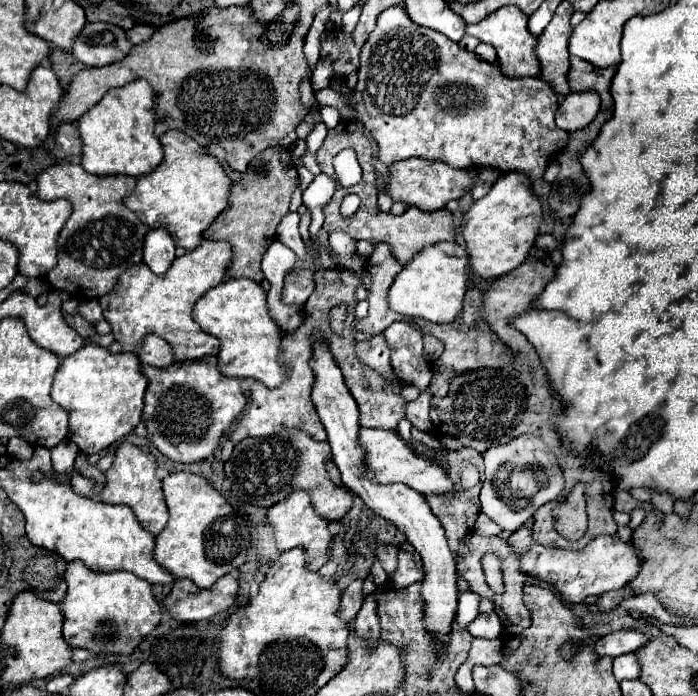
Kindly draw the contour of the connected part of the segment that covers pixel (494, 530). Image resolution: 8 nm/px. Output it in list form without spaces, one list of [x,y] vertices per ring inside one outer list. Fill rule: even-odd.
[[[479,514],[475,526],[473,526],[473,532],[475,534],[481,534],[481,536],[497,536],[501,532],[499,526],[495,526],[485,514]]]

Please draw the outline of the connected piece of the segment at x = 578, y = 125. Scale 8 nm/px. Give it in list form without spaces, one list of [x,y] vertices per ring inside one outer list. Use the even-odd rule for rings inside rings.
[[[593,90],[589,92],[571,92],[569,96],[565,96],[565,100],[559,104],[557,114],[555,114],[555,122],[559,128],[563,128],[565,132],[575,132],[581,130],[583,126],[587,126],[599,112],[599,94],[595,94]]]

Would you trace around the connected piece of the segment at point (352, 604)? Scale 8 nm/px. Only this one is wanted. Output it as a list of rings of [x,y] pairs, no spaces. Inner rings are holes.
[[[353,580],[349,584],[349,588],[343,592],[341,596],[341,606],[339,606],[339,616],[345,620],[345,622],[353,622],[361,604],[363,604],[363,594],[361,594],[361,586],[363,586],[363,580]]]

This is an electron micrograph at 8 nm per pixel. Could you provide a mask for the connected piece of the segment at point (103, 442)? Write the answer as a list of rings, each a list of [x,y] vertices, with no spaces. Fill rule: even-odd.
[[[85,344],[75,354],[61,360],[51,388],[51,398],[69,412],[69,434],[67,438],[79,446],[79,450],[87,454],[101,452],[109,448],[113,442],[119,442],[127,436],[139,422],[143,410],[143,396],[147,388],[147,378],[141,374],[141,362],[131,352],[111,354],[107,348]]]

